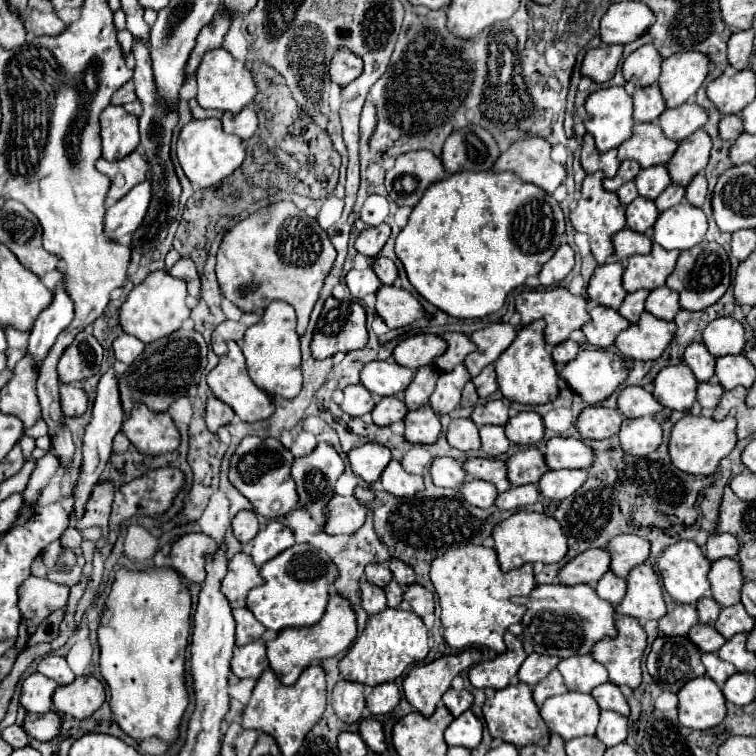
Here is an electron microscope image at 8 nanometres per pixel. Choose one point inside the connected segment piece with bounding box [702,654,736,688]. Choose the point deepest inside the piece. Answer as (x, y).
(718, 670)

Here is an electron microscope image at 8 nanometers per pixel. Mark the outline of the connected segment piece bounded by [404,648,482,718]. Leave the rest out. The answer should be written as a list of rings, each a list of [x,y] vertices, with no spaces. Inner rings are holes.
[[[478,648],[462,650],[458,654],[442,656],[430,664],[414,666],[404,678],[404,696],[422,716],[432,716],[444,692],[450,688],[452,678],[462,674],[472,664],[482,660]]]

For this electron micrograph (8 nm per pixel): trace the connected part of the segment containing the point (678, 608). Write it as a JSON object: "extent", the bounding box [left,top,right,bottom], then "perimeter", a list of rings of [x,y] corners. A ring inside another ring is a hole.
{"extent":[658,604,698,636],"perimeter":[[[676,604],[664,618],[660,618],[658,628],[664,636],[688,636],[688,630],[694,624],[698,624],[696,608],[690,604]]]}

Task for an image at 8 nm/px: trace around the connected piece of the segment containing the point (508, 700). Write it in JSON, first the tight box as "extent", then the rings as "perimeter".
{"extent":[482,682,550,748],"perimeter":[[[518,682],[518,684],[510,684],[510,686],[498,690],[494,698],[484,702],[482,712],[484,712],[484,720],[486,720],[486,726],[492,734],[492,738],[500,738],[500,740],[510,742],[518,748],[524,748],[530,744],[546,746],[550,742],[550,730],[546,728],[544,720],[540,718],[538,706],[534,704],[532,690],[528,684]]]}

